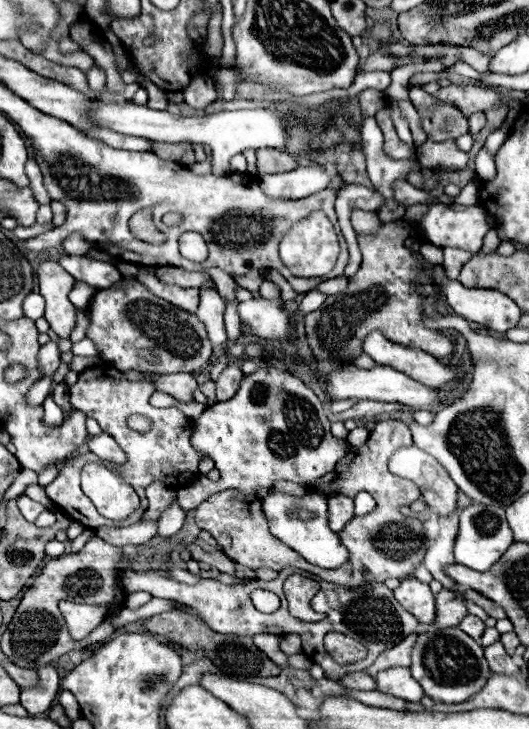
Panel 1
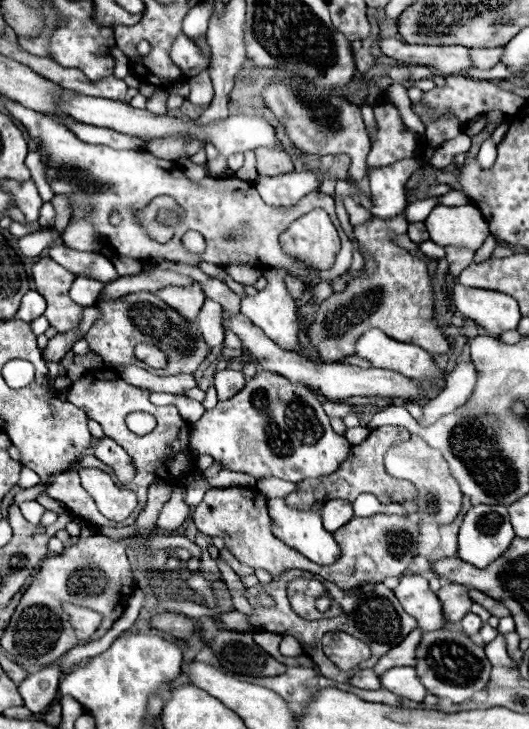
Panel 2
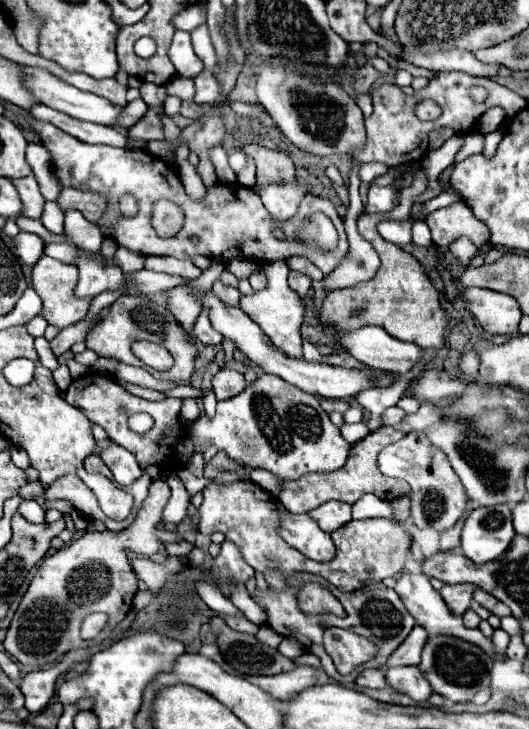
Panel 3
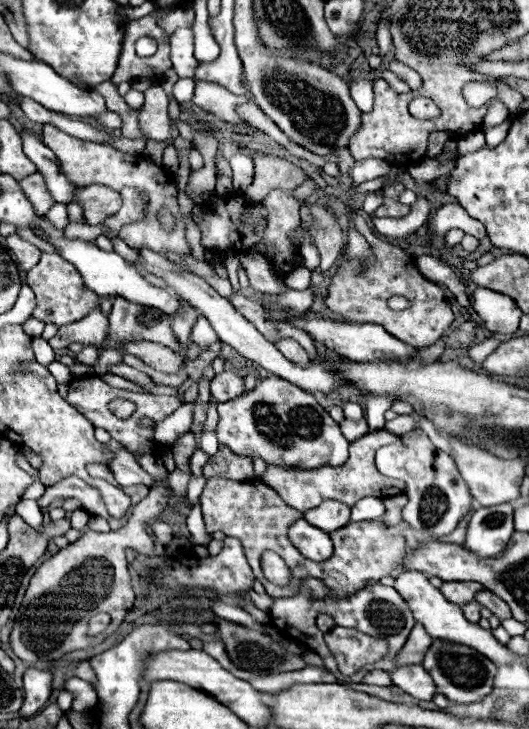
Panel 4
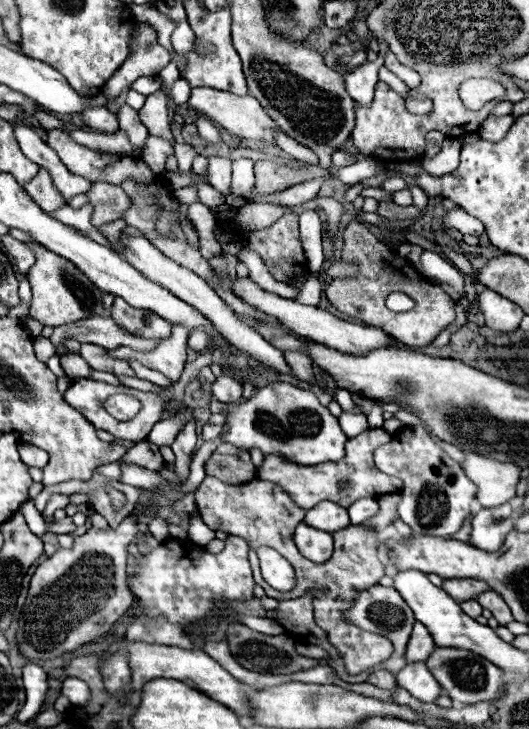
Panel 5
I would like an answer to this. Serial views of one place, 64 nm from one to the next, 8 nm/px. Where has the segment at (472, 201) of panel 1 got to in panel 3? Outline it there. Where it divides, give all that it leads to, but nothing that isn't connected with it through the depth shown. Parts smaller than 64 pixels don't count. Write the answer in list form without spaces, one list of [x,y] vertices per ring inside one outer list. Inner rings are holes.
[[[444,192],[444,194],[440,194],[440,196],[436,196],[436,198],[432,198],[432,200],[426,202],[426,212],[424,212],[424,216],[430,214],[432,210],[446,208],[446,206],[450,206],[450,204],[454,204],[454,202],[460,202],[460,200],[462,200],[462,198],[460,198],[456,192]]]

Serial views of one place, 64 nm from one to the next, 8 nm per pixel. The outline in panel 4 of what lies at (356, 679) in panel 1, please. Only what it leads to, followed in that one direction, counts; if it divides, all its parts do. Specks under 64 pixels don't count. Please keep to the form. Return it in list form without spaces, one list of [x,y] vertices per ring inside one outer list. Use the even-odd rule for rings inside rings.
[[[372,670],[362,678],[362,684],[370,684],[370,686],[390,686],[390,672],[384,670]]]

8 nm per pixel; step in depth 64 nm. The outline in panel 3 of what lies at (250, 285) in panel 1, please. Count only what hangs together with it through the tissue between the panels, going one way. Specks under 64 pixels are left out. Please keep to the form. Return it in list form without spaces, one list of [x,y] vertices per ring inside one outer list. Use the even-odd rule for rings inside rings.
[[[232,260],[230,264],[228,264],[228,270],[238,278],[238,280],[242,280],[242,278],[250,278],[252,276],[252,264],[248,262],[248,260]]]

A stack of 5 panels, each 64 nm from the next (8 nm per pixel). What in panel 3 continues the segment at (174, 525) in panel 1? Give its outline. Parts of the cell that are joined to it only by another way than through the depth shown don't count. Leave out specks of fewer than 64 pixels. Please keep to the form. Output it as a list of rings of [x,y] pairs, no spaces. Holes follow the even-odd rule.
[[[170,474],[166,480],[172,488],[172,496],[168,504],[164,506],[162,512],[162,524],[178,524],[188,516],[188,504],[190,504],[190,494],[186,492],[182,480],[176,474]]]

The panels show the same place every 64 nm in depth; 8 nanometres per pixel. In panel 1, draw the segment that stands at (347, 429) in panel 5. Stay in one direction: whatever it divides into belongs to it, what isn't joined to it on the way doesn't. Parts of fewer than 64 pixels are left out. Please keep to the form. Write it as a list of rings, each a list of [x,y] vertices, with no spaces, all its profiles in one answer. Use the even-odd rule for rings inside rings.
[[[358,426],[358,428],[354,428],[354,430],[348,434],[346,440],[348,440],[350,446],[362,446],[362,444],[368,440],[368,434],[370,434],[370,432],[368,432],[364,426]]]

